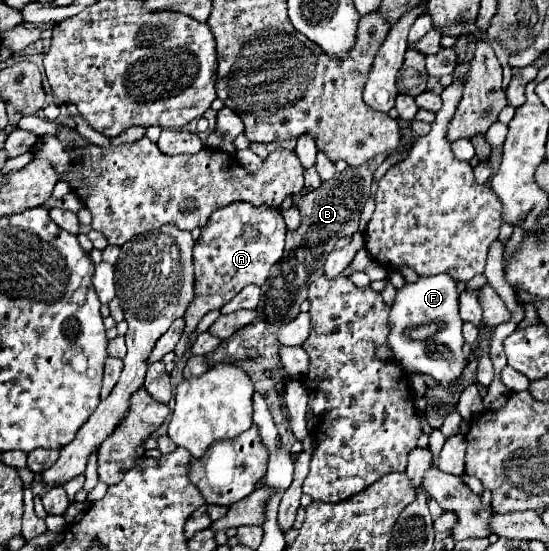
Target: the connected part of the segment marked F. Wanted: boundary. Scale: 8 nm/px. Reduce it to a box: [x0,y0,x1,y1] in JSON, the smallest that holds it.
[388,276,468,388]

